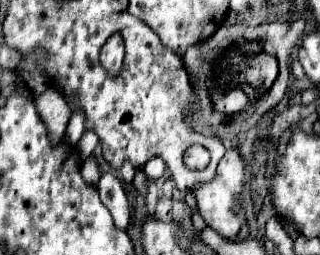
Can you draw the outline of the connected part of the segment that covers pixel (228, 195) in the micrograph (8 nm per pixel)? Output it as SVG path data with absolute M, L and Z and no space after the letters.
M232 149L222 157L222 161L218 165L218 175L214 181L204 184L196 190L198 212L206 221L206 225L212 227L214 231L218 231L224 239L236 237L240 227L246 223L244 211L234 209L236 195L242 195L242 191L244 191L244 157L238 149Z

